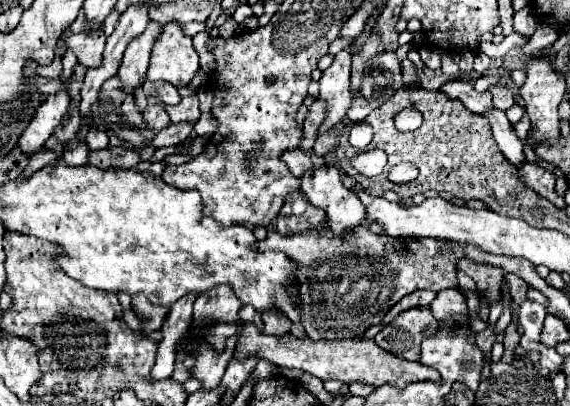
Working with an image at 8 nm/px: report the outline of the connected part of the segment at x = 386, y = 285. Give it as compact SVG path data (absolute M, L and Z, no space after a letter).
M325 223L325 231L321 235L317 229L309 229L305 233L283 237L275 229L269 229L265 239L253 243L253 251L279 251L297 263L301 289L301 319L307 335L311 339L323 341L361 337L369 327L377 325L401 297L417 289L443 291L457 287L457 259L449 261L449 257L439 253L439 247L441 245L437 239L393 239L387 235L375 235L367 227L357 227L349 235L337 237L329 229L329 223Z

